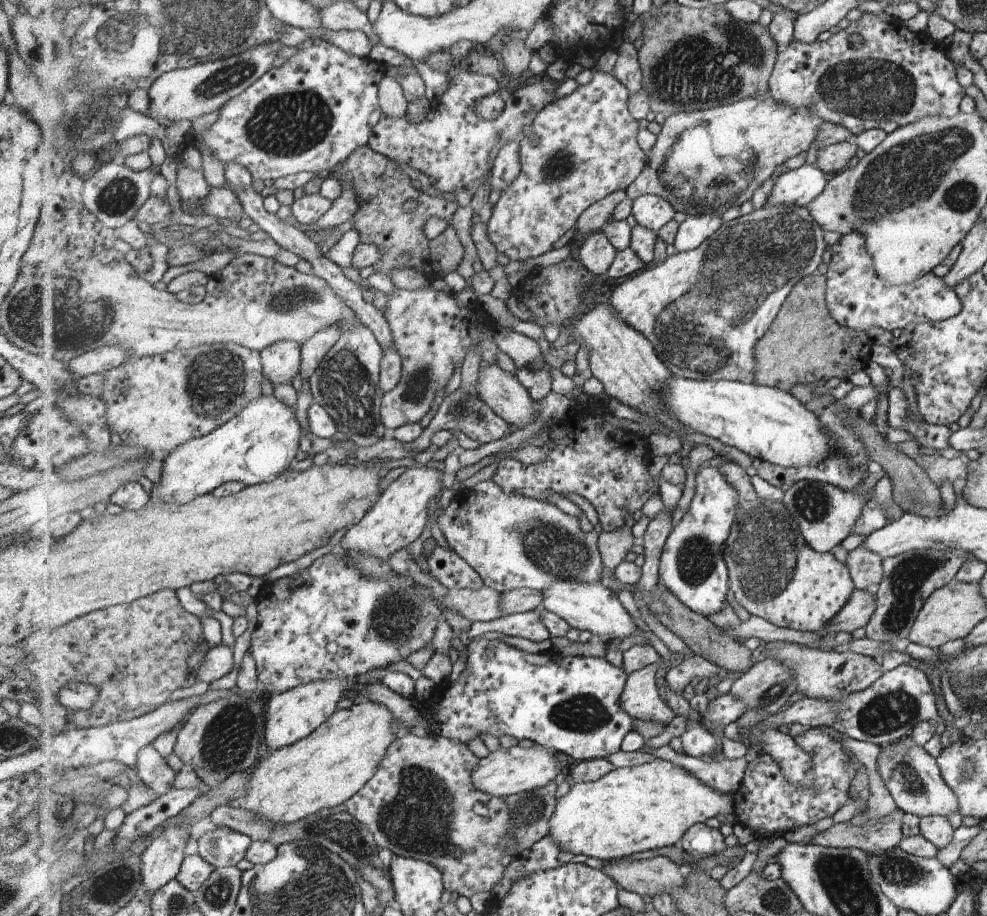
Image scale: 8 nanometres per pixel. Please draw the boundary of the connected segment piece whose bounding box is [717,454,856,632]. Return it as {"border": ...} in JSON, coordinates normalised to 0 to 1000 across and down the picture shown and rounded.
{"border":[[[726,496],[732,510],[726,513],[736,521],[737,526],[749,539],[749,566],[740,588],[733,594],[733,607],[739,614],[739,620],[745,629],[745,648],[747,655],[768,674],[791,686],[811,688],[812,690],[830,690],[834,688],[850,668],[861,657],[866,646],[866,636],[857,615],[852,615],[841,603],[826,600],[812,581],[807,568],[801,563],[799,555],[790,547],[781,547],[769,543],[761,528],[761,520],[755,510],[748,509],[742,502]]]}

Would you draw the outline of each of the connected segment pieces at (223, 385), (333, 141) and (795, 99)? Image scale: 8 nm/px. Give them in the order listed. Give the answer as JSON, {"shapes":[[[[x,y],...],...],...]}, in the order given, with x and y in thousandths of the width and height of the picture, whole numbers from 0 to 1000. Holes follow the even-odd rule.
{"shapes":[[[[238,374],[209,376],[193,381],[182,379],[157,389],[133,391],[105,408],[106,426],[102,434],[108,443],[111,471],[118,472],[126,483],[164,497],[171,496],[189,480],[214,474],[266,432],[264,384]]],[[[313,41],[303,51],[304,55],[301,56],[301,59],[297,59],[296,62],[291,63],[285,72],[275,74],[266,85],[262,85],[248,100],[245,100],[242,105],[232,109],[230,114],[227,114],[226,118],[221,121],[221,130],[211,141],[205,144],[206,151],[204,153],[206,153],[206,157],[227,180],[240,177],[240,179],[247,181],[256,193],[261,193],[262,197],[281,197],[281,194],[295,192],[295,190],[301,190],[301,188],[333,191],[337,190],[350,175],[354,174],[354,170],[360,164],[364,164],[367,159],[375,157],[375,153],[379,146],[379,140],[383,138],[389,127],[384,107],[384,91],[390,83],[389,71],[374,62],[368,63],[360,59],[354,59],[354,57],[350,57],[350,55],[345,55],[345,52],[339,50],[339,48],[323,41]]],[[[877,13],[837,45],[828,43],[816,48],[805,44],[797,49],[795,57],[788,58],[780,85],[781,107],[805,120],[822,120],[834,131],[855,138],[866,151],[882,141],[895,141],[902,145],[935,127],[968,127],[972,109],[977,105],[977,96],[968,87],[969,72],[947,52],[945,46],[922,35],[915,24],[905,20],[899,24],[891,15]],[[864,37],[874,40],[872,52],[862,50]]]]}

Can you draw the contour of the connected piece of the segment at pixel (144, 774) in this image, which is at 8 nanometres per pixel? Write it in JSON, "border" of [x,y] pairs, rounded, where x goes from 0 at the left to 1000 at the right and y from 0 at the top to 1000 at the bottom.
{"border":[[[151,812],[138,825],[137,845],[156,866],[165,869],[175,862],[179,843],[168,834],[165,825]]]}

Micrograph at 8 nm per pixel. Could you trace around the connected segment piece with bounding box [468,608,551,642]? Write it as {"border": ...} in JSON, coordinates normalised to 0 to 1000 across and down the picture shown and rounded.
{"border":[[[550,664],[536,667],[533,669],[524,669],[514,671],[501,678],[480,677],[476,682],[475,697],[481,698],[486,692],[493,690],[508,690],[516,694],[526,694],[540,699],[540,701],[548,701],[558,697],[558,690],[554,688],[554,683],[548,677],[548,668]]]}

